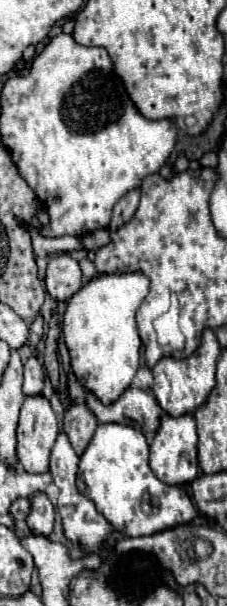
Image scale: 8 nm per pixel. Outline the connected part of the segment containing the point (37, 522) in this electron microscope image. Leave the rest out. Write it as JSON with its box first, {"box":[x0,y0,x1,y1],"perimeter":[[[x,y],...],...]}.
{"box":[27,493,55,535],"perimeter":[[[37,493],[31,497],[33,503],[33,511],[27,517],[27,525],[31,531],[41,531],[41,535],[49,535],[53,531],[53,523],[55,523],[55,507],[53,503],[47,499],[45,493]]]}

